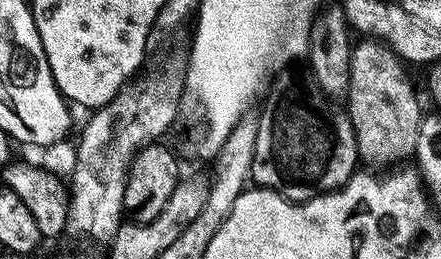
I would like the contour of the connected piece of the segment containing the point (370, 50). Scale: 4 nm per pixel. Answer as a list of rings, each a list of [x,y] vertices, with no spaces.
[[[372,38],[362,39],[362,44],[359,43],[354,47],[353,53],[351,54],[351,78],[349,79],[349,95],[347,97],[347,111],[349,113],[349,121],[351,126],[355,130],[355,142],[357,143],[357,154],[362,161],[365,160],[369,164],[397,164],[400,160],[416,157],[417,154],[417,143],[419,142],[419,126],[423,119],[423,111],[421,112],[421,104],[417,101],[417,94],[413,90],[412,84],[405,76],[405,70],[403,67],[403,61],[401,57],[395,55],[392,50],[387,47],[386,44],[380,43]]]

